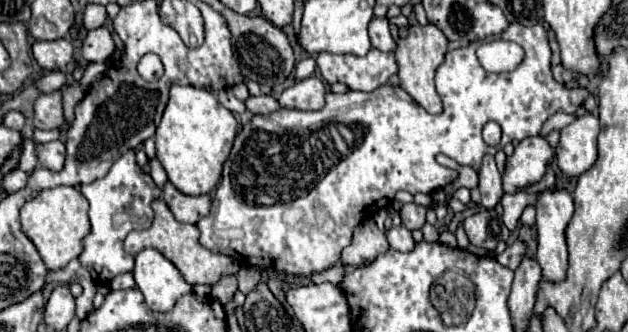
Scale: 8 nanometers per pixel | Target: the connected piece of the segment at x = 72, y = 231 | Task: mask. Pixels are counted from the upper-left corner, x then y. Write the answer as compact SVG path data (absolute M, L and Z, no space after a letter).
M58 186L52 190L42 190L34 200L22 206L20 220L22 230L34 242L44 264L50 270L60 270L72 258L78 258L82 254L82 240L86 238L86 232L90 232L86 198L74 186Z

